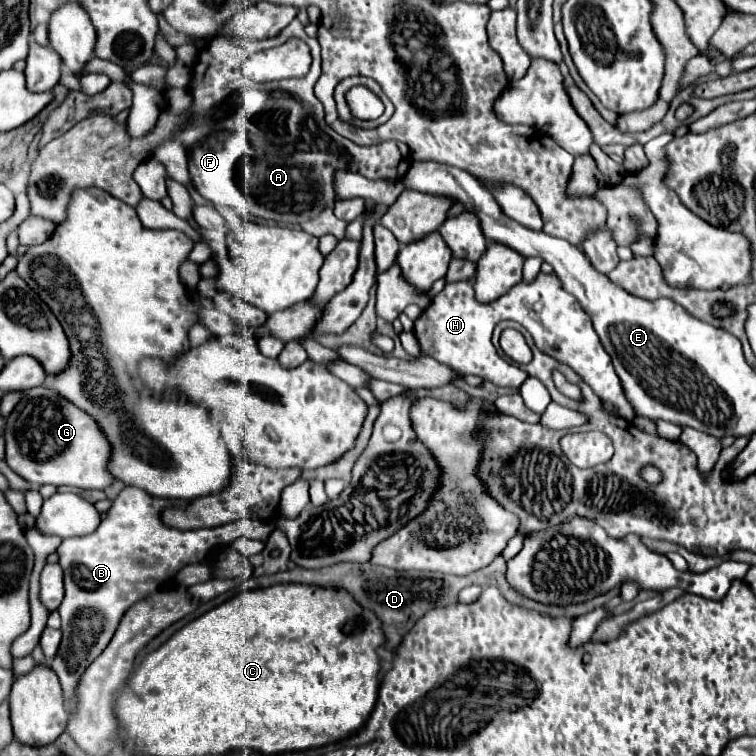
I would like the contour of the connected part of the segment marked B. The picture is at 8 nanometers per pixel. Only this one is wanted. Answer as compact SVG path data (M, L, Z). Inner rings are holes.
M125 487L113 501L111 509L107 511L95 533L85 537L71 537L59 545L59 565L65 573L65 599L57 609L63 621L63 639L51 663L51 669L57 673L65 699L71 707L75 707L77 703L79 677L85 673L87 665L91 665L109 645L123 613L133 603L163 587L167 579L171 581L185 565L203 561L207 557L207 551L229 545L241 536L248 537L249 533L245 531L248 521L246 518L221 527L191 531L167 527L161 521L161 511L167 505L185 503L187 501L165 501L145 493L143 489ZM83 611L99 613L103 621Z

